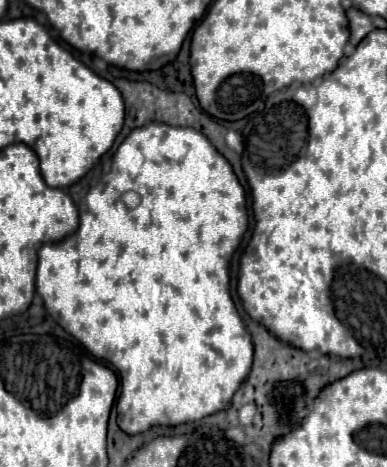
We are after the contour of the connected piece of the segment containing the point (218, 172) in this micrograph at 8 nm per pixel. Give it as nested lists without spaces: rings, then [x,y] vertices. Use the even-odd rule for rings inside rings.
[[[152,122],[148,126],[136,128],[116,150],[112,158],[110,172],[102,178],[102,182],[92,188],[86,194],[84,204],[80,204],[80,226],[76,234],[56,242],[56,244],[44,244],[37,256],[36,293],[44,298],[44,306],[48,314],[66,330],[70,332],[80,344],[86,346],[86,350],[108,364],[112,364],[120,376],[120,398],[116,404],[118,410],[118,426],[126,434],[140,434],[154,426],[178,426],[202,420],[210,414],[228,410],[232,404],[232,396],[240,388],[240,384],[246,380],[250,368],[252,368],[252,354],[254,344],[252,336],[246,330],[234,300],[230,296],[230,272],[228,264],[232,254],[242,242],[242,236],[248,232],[248,214],[246,214],[246,196],[244,188],[240,186],[230,162],[208,142],[208,138],[194,130],[194,128],[182,128],[182,126],[168,126]],[[126,192],[138,192],[140,204],[136,208],[128,208],[122,200]]]

